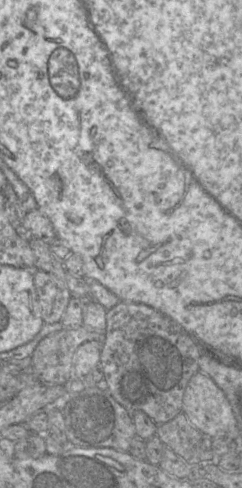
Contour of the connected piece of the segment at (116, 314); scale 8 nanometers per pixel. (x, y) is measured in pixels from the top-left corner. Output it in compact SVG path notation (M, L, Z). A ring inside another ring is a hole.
M119 301L106 313L105 342L101 349L106 389L129 412L141 410L157 425L166 423L182 411L188 382L199 371L202 349L184 328L169 316L142 302Z

